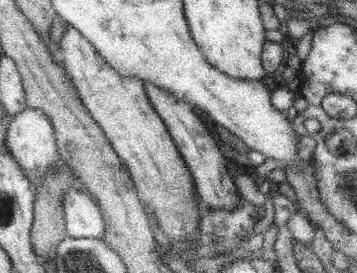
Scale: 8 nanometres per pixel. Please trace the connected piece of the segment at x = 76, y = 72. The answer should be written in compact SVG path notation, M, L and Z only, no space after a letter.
M67 23L67 30L59 45L67 75L71 77L80 101L124 160L132 181L135 181L140 201L154 211L160 229L167 235L170 244L188 241L188 235L199 232L197 221L201 204L189 169L164 122L151 106L143 81L137 77L124 77L108 65L73 25Z

